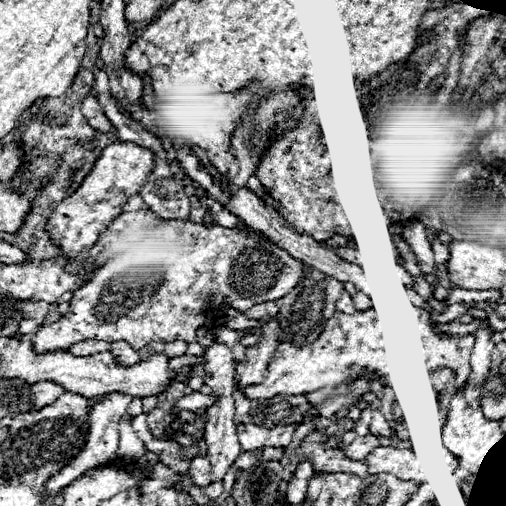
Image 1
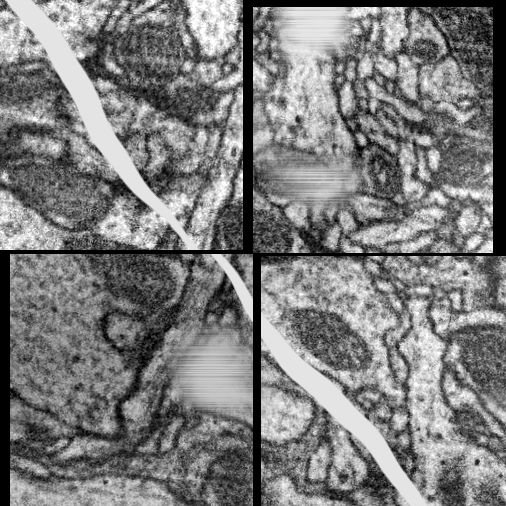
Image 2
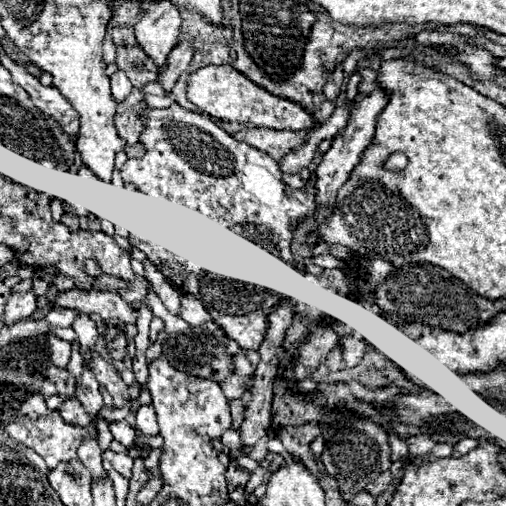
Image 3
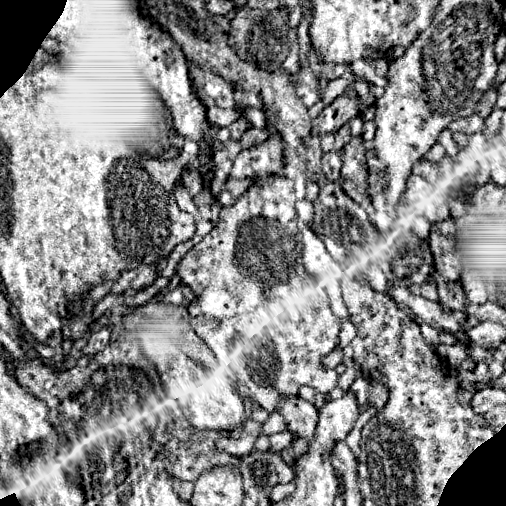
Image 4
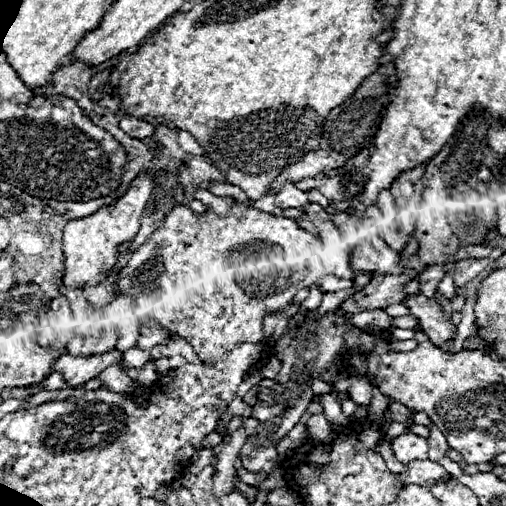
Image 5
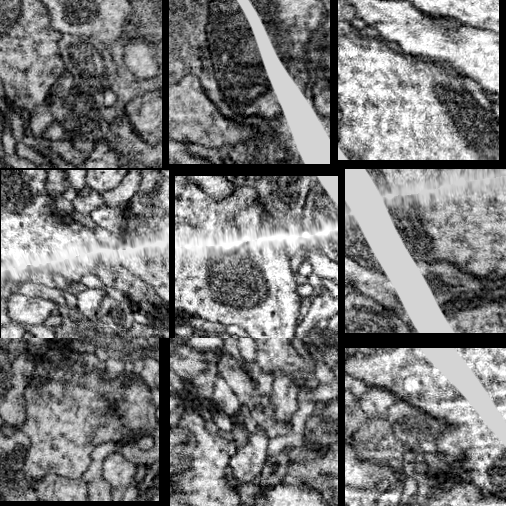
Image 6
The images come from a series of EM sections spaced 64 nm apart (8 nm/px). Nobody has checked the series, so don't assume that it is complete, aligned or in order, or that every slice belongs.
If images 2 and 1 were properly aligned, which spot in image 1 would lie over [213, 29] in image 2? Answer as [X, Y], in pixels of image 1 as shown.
[482, 267]

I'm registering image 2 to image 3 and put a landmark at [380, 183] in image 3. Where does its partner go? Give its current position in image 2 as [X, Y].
[137, 313]

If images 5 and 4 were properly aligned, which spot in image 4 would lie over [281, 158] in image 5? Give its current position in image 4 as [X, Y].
[162, 202]

